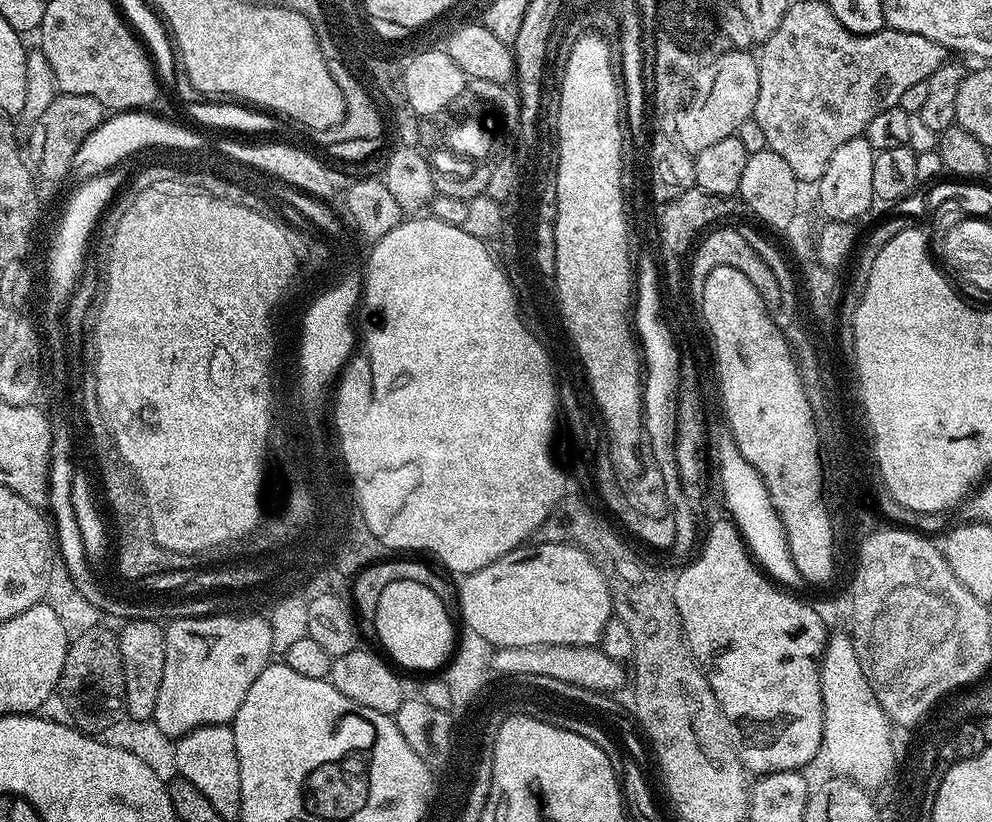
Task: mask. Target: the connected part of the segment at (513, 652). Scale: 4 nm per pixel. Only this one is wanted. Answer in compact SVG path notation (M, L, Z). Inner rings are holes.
M543 644L542 646L514 646L513 648L497 648L497 663L510 674L546 675L547 678L560 679L564 683L577 684L578 687L602 687L611 693L624 680L625 665L619 660L608 658L599 647L579 648L578 646L558 646Z

